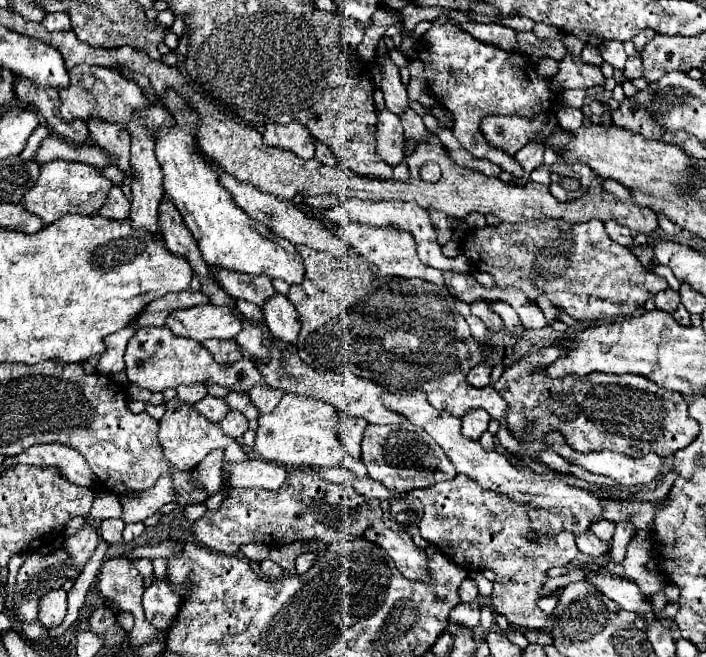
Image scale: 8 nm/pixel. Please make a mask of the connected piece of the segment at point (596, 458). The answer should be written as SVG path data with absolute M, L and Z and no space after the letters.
M548 433L546 441L548 441L548 447L554 449L566 461L582 465L584 469L588 469L592 473L612 477L620 485L628 485L628 487L648 485L664 469L664 459L658 457L658 455L652 455L652 453L644 455L642 459L624 457L622 453L614 453L614 451L600 451L600 453L578 455L578 453L572 453L572 449L568 449L564 445L564 439L558 433Z

